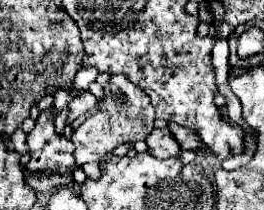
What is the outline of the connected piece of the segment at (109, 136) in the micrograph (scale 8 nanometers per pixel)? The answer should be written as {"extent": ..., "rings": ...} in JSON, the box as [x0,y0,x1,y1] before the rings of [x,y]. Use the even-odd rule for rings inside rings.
{"extent":[71,75,155,167],"rings":[[[111,75],[109,83],[103,89],[105,89],[103,107],[95,115],[91,115],[85,123],[81,123],[81,127],[71,137],[75,145],[73,155],[77,159],[77,167],[91,161],[99,161],[121,143],[143,141],[153,131],[155,109],[145,91],[133,85],[125,75]]]}

